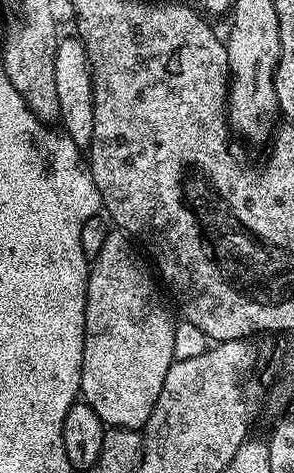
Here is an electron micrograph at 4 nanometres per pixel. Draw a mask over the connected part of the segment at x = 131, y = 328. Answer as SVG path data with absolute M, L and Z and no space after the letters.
M111 229L101 253L90 260L85 353L79 389L82 402L89 404L107 427L139 429L146 424L149 413L153 413L153 405L157 405L161 385L165 385L165 373L169 373L177 352L175 323L166 305L159 300L156 280L148 264L139 260L134 246L127 232Z

